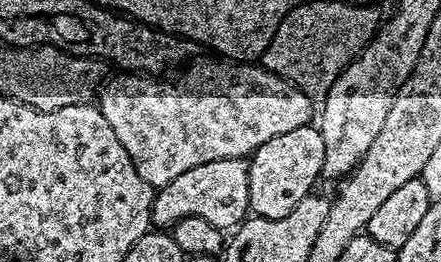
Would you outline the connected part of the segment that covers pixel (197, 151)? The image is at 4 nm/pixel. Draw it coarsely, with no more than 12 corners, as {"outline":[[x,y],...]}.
{"outline":[[260,64],[120,72],[98,108],[153,188],[313,121]]}

